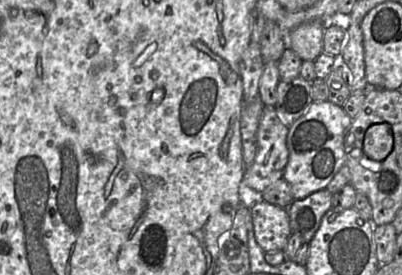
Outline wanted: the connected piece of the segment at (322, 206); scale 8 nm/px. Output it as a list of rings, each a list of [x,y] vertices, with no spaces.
[[[327,189],[314,192],[303,199],[293,200],[287,207],[290,220],[291,233],[301,236],[304,243],[310,243],[318,230],[323,215],[332,208],[332,195]]]

